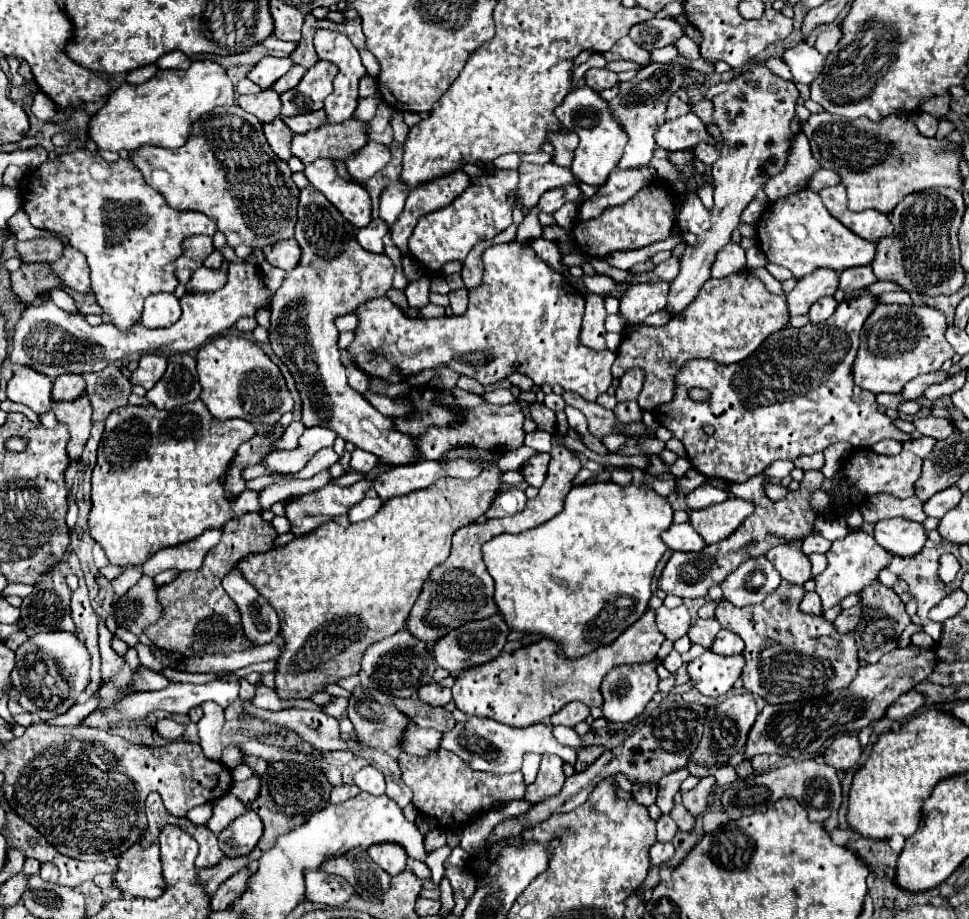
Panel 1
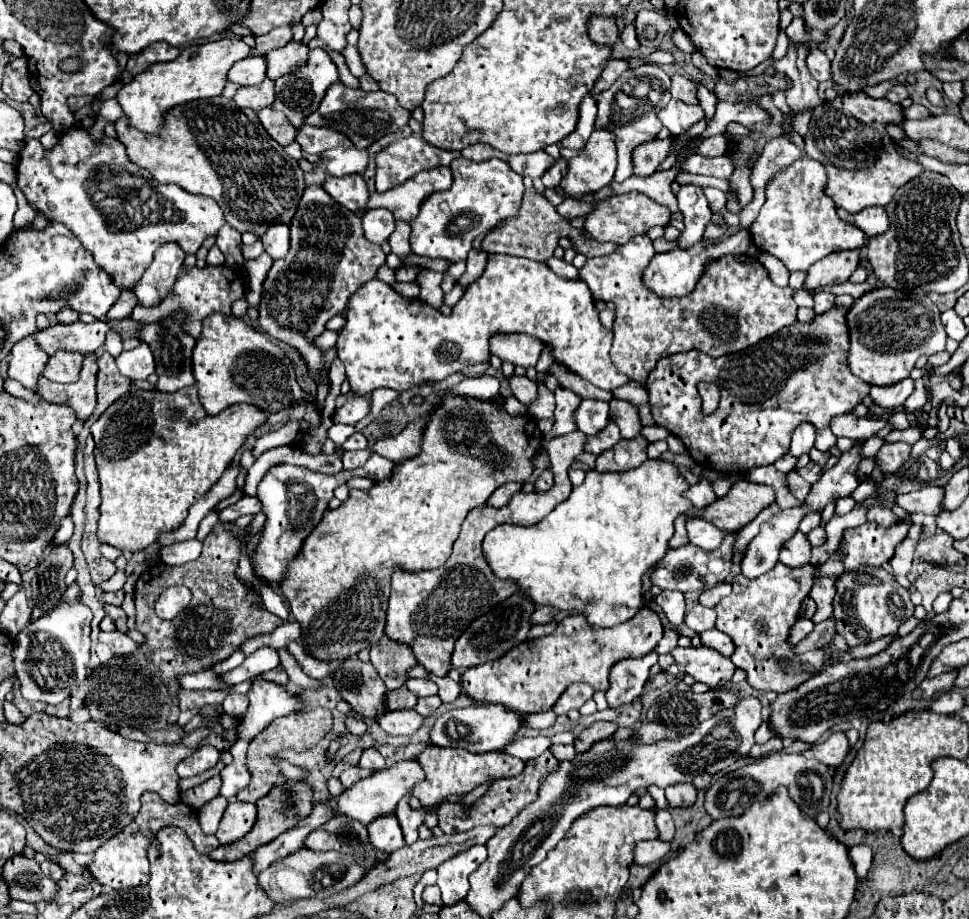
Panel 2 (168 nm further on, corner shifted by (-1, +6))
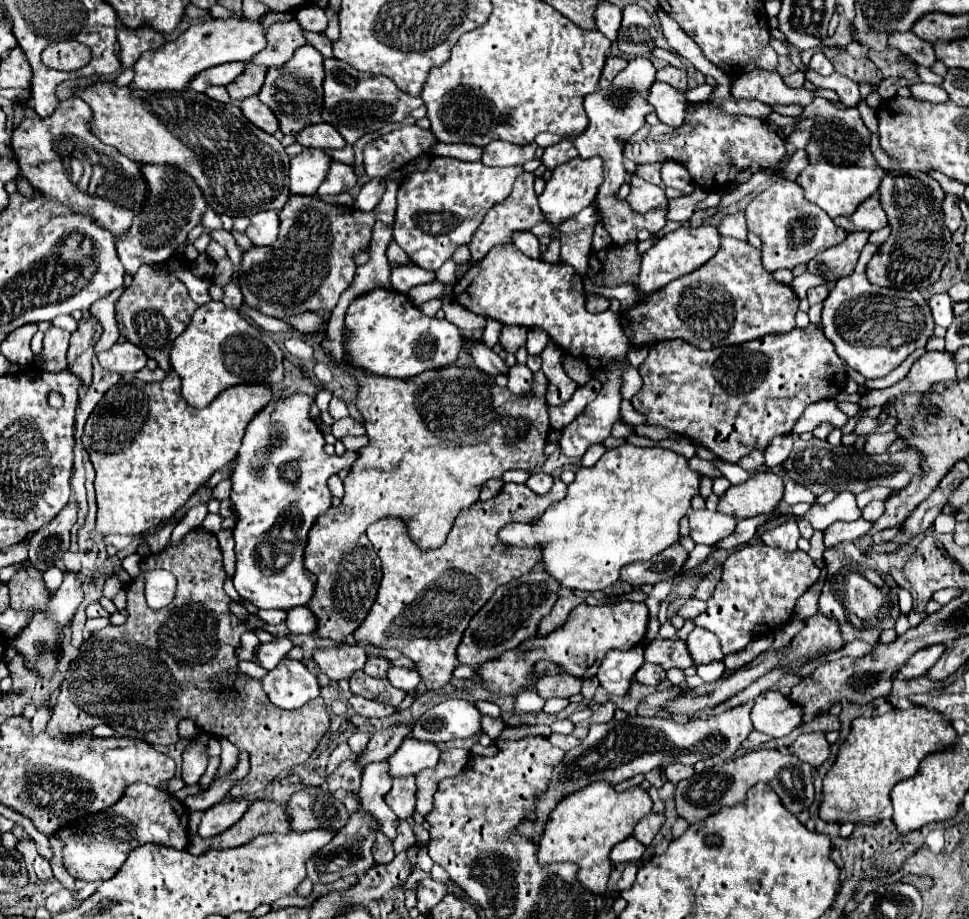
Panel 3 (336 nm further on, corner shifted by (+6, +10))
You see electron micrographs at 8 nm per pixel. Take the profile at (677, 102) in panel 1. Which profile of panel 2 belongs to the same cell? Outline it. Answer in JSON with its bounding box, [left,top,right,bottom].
[670,75,698,105]

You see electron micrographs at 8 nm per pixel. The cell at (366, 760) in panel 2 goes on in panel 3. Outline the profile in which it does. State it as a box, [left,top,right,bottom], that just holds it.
[347,733,369,753]

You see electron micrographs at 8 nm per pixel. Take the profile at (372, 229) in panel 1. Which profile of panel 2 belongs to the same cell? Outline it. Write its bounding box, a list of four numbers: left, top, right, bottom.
[362,209,394,245]

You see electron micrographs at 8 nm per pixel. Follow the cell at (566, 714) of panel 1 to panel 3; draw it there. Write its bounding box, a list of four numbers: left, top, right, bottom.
[537,673,581,699]

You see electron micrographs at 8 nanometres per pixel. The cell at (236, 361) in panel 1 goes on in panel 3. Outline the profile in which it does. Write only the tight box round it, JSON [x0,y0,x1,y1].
[171,301,283,409]

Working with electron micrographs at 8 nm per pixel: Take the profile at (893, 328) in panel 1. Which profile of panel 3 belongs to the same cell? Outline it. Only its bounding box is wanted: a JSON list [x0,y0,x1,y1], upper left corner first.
[821,243,933,379]

